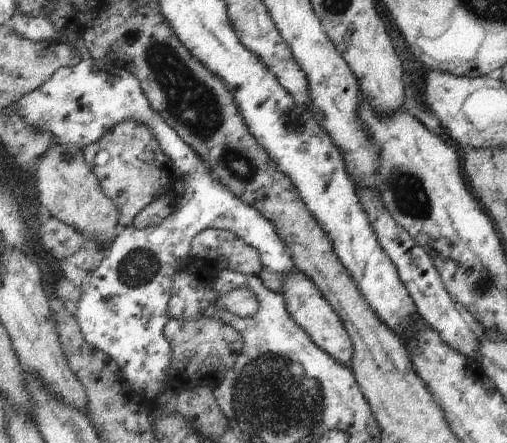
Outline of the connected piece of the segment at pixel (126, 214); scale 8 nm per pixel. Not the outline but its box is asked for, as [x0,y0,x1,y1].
[82,120,178,230]

